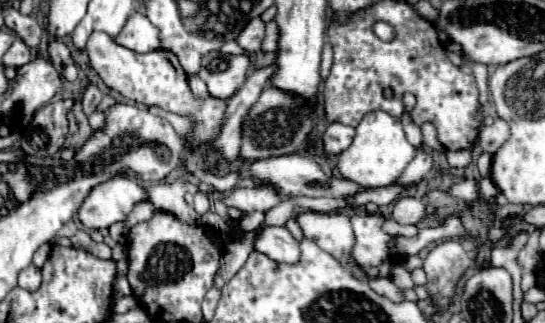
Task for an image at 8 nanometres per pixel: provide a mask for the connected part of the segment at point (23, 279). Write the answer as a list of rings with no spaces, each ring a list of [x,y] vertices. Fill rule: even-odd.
[[[30,265],[30,267],[26,267],[18,273],[18,287],[22,287],[22,289],[34,291],[34,289],[40,287],[40,281],[42,281],[40,269],[34,267],[34,265]]]

